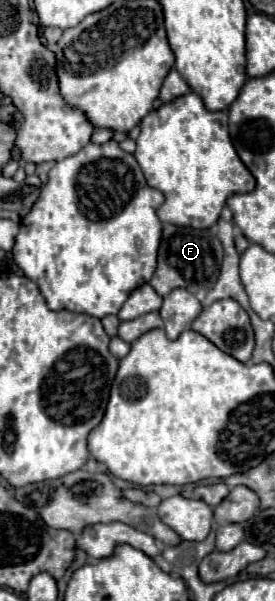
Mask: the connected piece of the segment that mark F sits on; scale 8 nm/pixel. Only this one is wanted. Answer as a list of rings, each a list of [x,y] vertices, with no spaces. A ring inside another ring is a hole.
[[[165,224],[163,240],[159,246],[157,270],[149,284],[159,296],[167,296],[173,288],[189,288],[193,294],[197,294],[199,290],[209,290],[215,286],[221,262],[223,262],[221,242],[209,230],[193,230]]]

